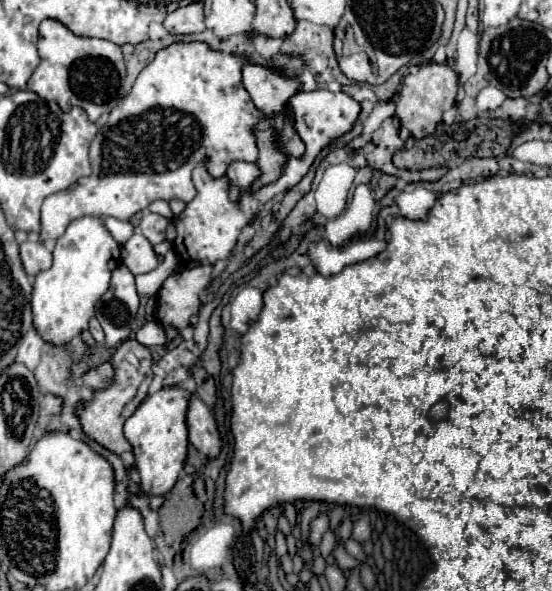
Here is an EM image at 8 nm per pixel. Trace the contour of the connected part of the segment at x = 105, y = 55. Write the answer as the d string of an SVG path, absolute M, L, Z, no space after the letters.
M47 18L41 22L37 46L41 64L29 78L29 90L39 94L43 100L55 100L63 110L81 106L93 122L101 114L111 110L113 100L119 96L121 84L125 80L121 46L103 38L77 36L55 18Z

